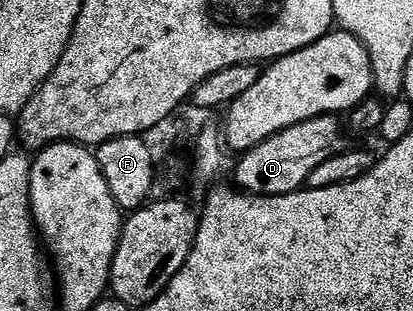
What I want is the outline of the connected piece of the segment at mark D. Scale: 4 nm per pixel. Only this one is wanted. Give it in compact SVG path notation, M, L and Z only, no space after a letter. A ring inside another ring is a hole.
M323 115L298 125L290 125L290 129L274 133L274 137L239 156L235 186L250 195L292 195L307 184L310 173L314 173L322 161L341 155L346 150L344 139L345 128L335 115Z

